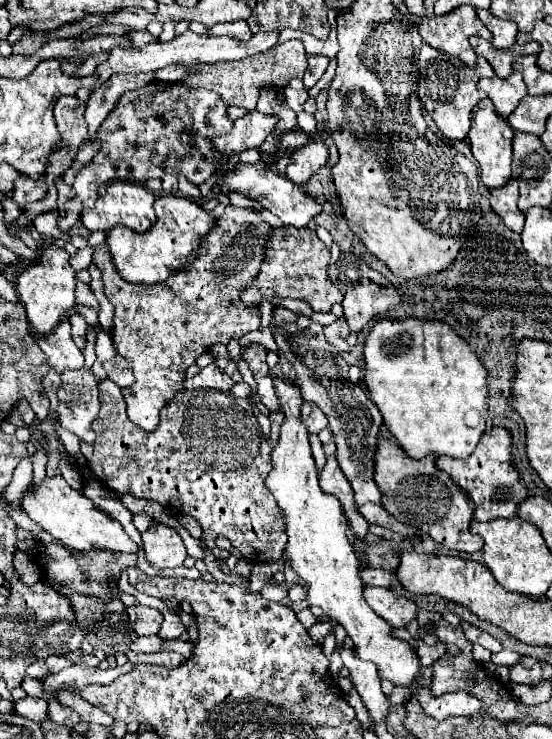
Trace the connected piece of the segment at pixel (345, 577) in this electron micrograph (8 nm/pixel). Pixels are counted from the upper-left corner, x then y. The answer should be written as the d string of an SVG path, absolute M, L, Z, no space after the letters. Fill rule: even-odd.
M274 379L274 387L284 411L284 421L280 427L280 439L272 451L272 471L266 477L266 489L276 497L276 503L284 515L284 533L288 535L284 557L308 585L308 603L318 605L332 621L340 623L348 631L348 637L356 647L354 655L358 659L372 661L378 667L380 679L388 679L394 685L412 687L416 699L430 717L444 721L452 715L478 715L484 709L482 701L464 691L434 697L430 693L432 667L420 667L420 659L412 647L402 639L390 637L390 625L380 619L372 607L368 607L362 595L360 559L348 541L350 527L342 505L336 497L320 491L318 485L318 469L308 443L308 431L300 421L300 391L292 383L284 383L284 379ZM418 673L422 675L416 679Z

